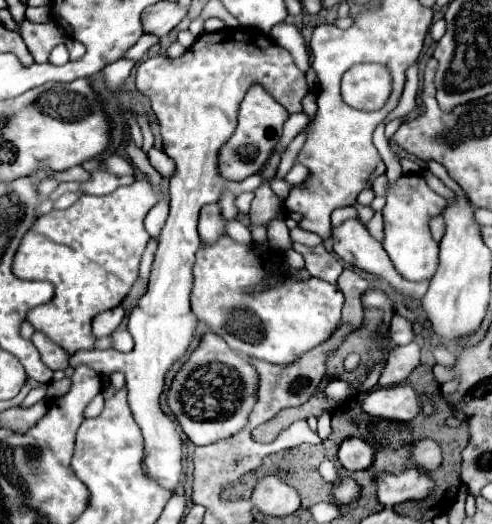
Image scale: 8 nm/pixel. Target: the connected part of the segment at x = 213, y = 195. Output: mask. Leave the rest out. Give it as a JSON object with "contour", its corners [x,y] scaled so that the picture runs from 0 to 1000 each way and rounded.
{"contour":[[[457,53],[437,65],[409,65],[368,111],[339,115],[335,107],[311,107],[278,126],[278,172],[303,187],[327,240],[331,286],[356,309],[343,359],[348,405],[323,450],[303,553],[262,607],[262,634],[274,649],[270,672],[226,676],[226,668],[189,668],[157,672],[144,683],[148,702],[177,695],[201,714],[217,714],[217,706],[246,706],[254,714],[262,775],[295,840],[291,897],[343,939],[356,939],[368,916],[372,828],[364,809],[327,782],[323,760],[343,702],[376,676],[404,618],[384,580],[392,542],[388,511],[396,504],[396,481],[409,469],[400,447],[404,401],[417,389],[441,385],[457,359],[470,359],[478,370],[514,366],[539,344],[522,332],[486,351],[461,351],[437,324],[441,290],[478,248],[486,198],[514,160],[535,164],[591,218],[612,210],[612,191],[628,172],[620,137],[600,126],[596,107],[518,57]]]}

